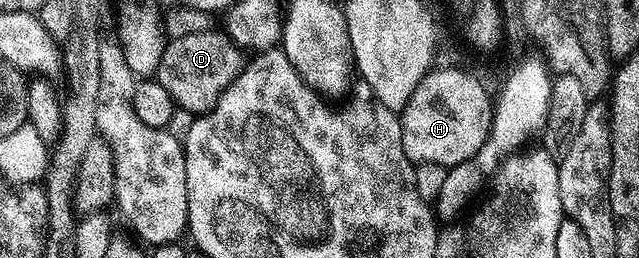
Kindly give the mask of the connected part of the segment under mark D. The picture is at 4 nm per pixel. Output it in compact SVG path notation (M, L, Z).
M204 31L203 34L186 35L184 38L169 38L156 79L172 95L175 106L187 109L195 115L208 112L220 99L224 90L242 73L243 50L234 44L225 32Z

